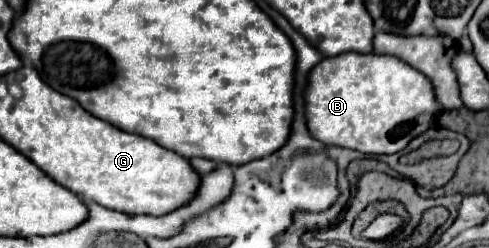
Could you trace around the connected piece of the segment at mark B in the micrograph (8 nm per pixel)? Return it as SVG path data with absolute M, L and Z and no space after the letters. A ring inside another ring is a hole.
M345 52L333 58L323 58L309 72L303 98L307 128L311 130L311 136L315 140L319 140L325 146L351 148L363 154L393 154L403 150L409 144L409 140L425 132L429 126L437 124L437 116L443 110L435 102L433 86L421 72L393 56L359 52Z

